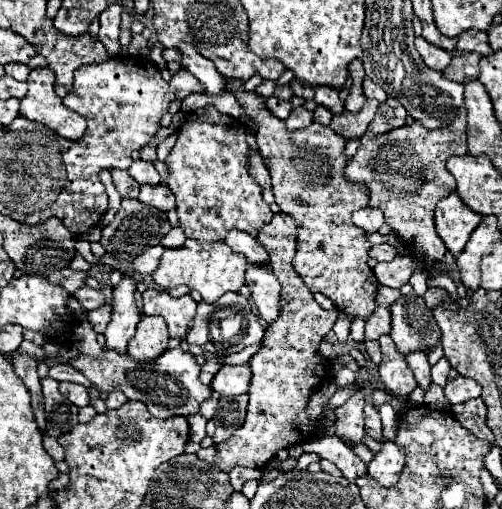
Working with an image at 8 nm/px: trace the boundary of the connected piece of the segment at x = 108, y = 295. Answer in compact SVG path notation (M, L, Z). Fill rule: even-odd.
M101 286L99 292L105 296L105 304L97 310L89 310L87 312L87 320L93 326L95 332L103 334L107 324L111 322L111 314L113 314L113 288L111 286Z

